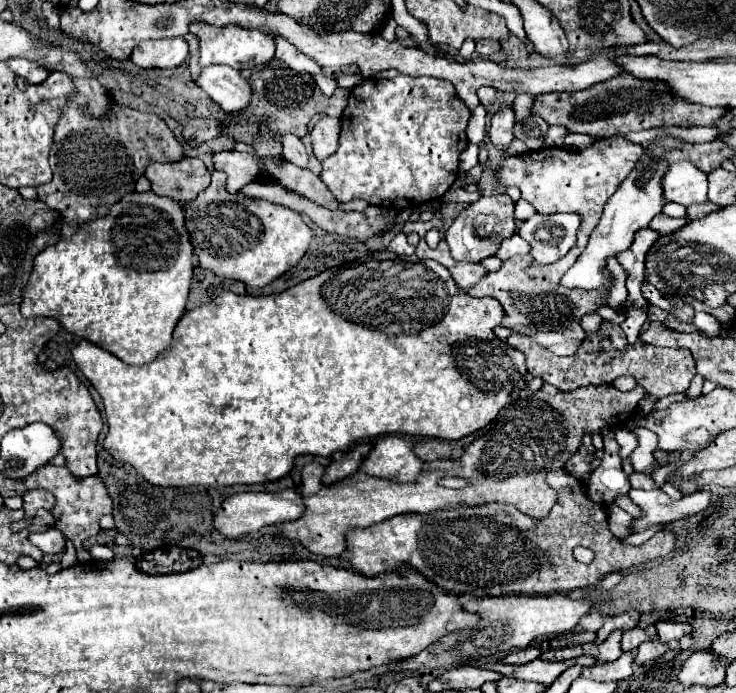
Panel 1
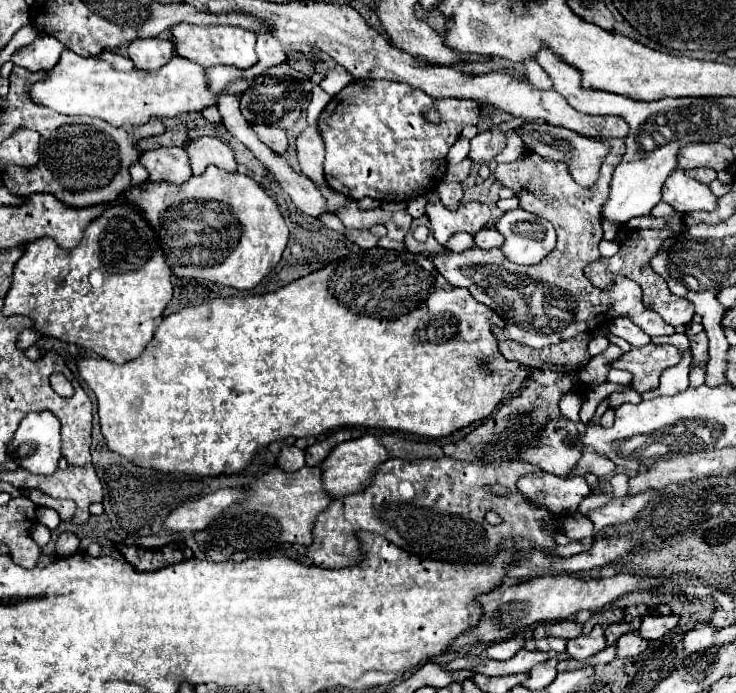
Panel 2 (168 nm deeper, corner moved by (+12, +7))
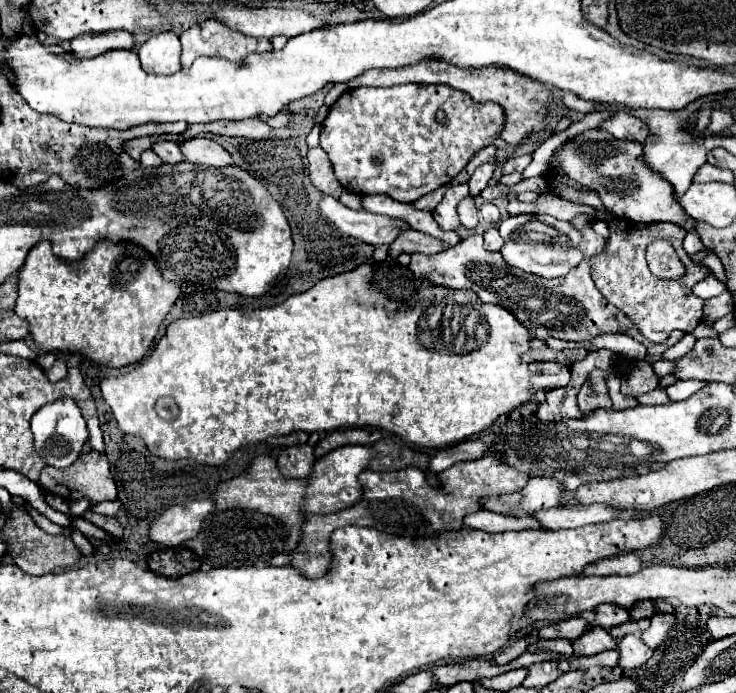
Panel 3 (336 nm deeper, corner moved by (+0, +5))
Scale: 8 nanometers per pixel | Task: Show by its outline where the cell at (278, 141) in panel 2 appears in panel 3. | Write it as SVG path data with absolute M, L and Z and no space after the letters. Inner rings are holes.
M246 118L238 122L212 122L204 124L196 134L200 132L212 132L220 136L242 136L242 138L268 138L272 134L270 126L264 124L260 118Z

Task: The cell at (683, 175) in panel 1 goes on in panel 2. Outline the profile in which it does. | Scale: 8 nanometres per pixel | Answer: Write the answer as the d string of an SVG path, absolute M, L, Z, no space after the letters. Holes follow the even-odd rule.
M676 168L662 188L662 200L674 210L686 214L692 210L714 210L716 198L706 184L696 182L684 170Z

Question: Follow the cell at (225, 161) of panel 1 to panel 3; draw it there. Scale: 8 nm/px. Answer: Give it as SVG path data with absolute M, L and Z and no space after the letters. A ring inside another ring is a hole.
M192 138L180 144L180 150L188 162L202 164L202 166L214 166L214 168L224 168L232 166L232 156L214 140L206 138Z

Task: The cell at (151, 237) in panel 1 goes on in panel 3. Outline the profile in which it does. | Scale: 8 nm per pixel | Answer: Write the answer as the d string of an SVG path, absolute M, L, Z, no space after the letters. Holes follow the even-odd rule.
M38 242L28 252L18 272L18 302L14 312L28 322L30 336L40 350L62 354L78 352L96 364L120 368L144 358L160 322L178 296L178 285L172 281L166 282L154 258L136 244L100 242L82 262L68 262L52 254L50 242Z

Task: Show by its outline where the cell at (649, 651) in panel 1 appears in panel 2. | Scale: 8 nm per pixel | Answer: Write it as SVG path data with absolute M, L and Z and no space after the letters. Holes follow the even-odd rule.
M628 632L626 636L622 636L618 642L616 642L616 648L618 648L618 658L632 658L632 656L638 656L640 652L644 652L648 646L648 640L644 640L642 636L638 636L638 632Z

